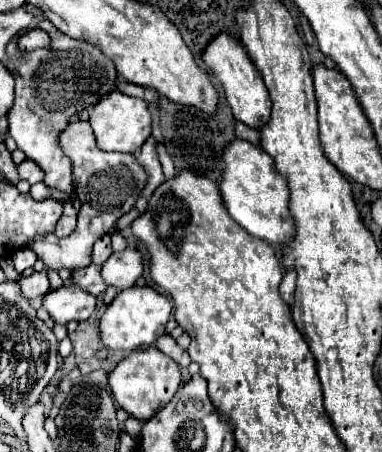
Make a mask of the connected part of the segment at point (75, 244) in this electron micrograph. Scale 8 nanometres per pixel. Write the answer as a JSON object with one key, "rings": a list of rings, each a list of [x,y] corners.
{"rings":[[[70,121],[62,133],[58,133],[58,145],[64,151],[64,155],[72,161],[72,175],[76,183],[76,197],[80,199],[82,207],[78,213],[78,225],[72,235],[66,239],[58,239],[56,235],[42,235],[36,237],[28,247],[44,261],[46,269],[76,269],[90,265],[90,253],[92,245],[98,237],[110,233],[110,229],[116,225],[116,221],[128,213],[142,187],[146,185],[146,173],[136,163],[134,155],[126,153],[106,153],[96,147],[94,133],[90,129],[88,121]]]}

